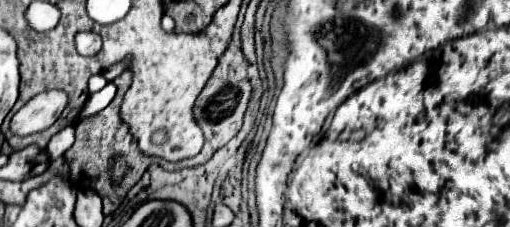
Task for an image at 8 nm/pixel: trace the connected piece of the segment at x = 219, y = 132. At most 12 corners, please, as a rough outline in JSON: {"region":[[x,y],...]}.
{"region":[[237,21],[233,39],[195,101],[207,163],[239,133],[251,83]]}

